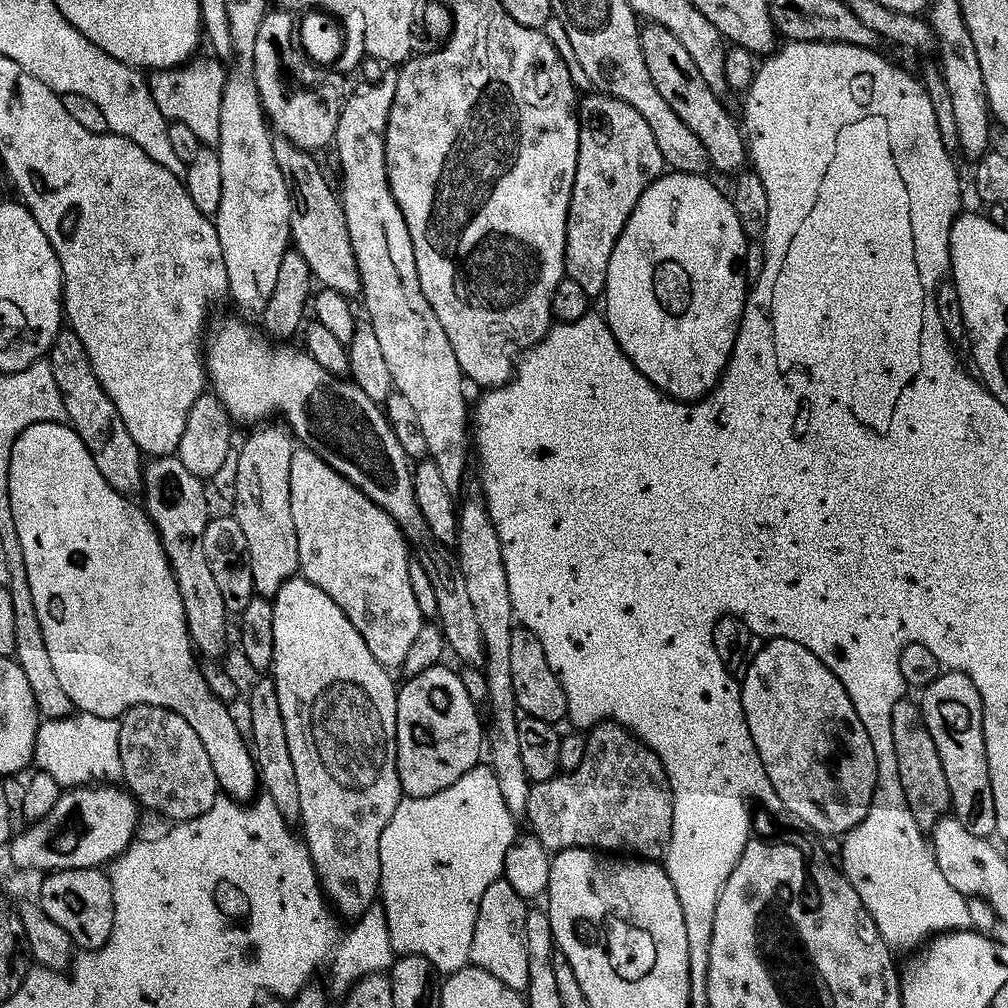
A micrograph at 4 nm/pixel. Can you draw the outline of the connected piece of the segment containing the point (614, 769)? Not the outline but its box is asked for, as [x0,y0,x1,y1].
[542,722,672,862]

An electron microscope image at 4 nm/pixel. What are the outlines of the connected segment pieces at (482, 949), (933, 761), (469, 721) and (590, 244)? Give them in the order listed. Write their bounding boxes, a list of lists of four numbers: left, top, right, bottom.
[[469,878,530,993],[894,698,952,830],[396,666,486,797],[564,94,666,298]]

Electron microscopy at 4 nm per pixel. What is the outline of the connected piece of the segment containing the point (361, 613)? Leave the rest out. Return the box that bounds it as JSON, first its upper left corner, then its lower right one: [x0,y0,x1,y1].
[290,446,422,670]

